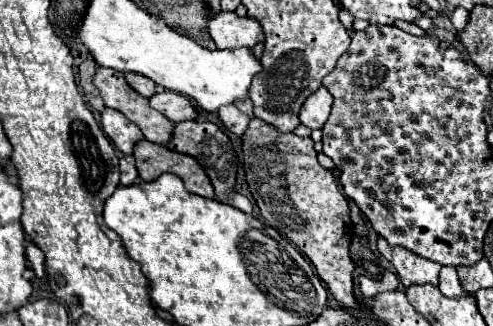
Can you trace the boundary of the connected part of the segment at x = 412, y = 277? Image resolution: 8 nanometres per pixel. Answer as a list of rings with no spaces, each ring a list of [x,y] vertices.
[[[385,238],[377,240],[377,250],[395,266],[397,276],[403,286],[411,284],[435,284],[439,278],[441,266],[437,262],[429,262],[427,258],[421,258],[417,254],[411,254],[409,250],[401,246],[389,246]]]

